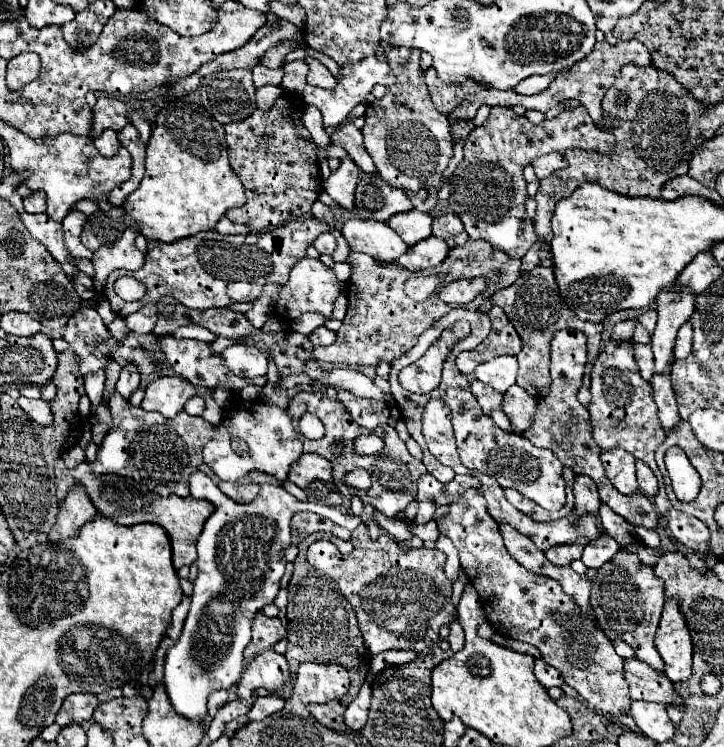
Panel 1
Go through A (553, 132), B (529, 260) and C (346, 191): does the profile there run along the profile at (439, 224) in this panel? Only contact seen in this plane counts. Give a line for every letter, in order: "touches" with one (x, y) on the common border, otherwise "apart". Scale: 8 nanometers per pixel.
A: touches (459, 218)
B: apart
C: apart

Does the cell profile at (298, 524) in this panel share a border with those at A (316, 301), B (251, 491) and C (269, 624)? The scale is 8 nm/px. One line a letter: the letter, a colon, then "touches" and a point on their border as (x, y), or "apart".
A: apart
B: apart
C: apart

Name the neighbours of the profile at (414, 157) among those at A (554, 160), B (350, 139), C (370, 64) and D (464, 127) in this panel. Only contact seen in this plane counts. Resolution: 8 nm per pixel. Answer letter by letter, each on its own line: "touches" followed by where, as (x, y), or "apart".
A: apart
B: touches (367, 151)
C: touches (393, 73)
D: touches (450, 135)

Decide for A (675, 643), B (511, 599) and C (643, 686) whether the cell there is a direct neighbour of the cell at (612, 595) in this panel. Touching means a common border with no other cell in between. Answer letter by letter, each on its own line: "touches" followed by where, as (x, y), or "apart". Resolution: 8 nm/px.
A: touches (655, 634)
B: touches (602, 629)
C: touches (648, 665)

